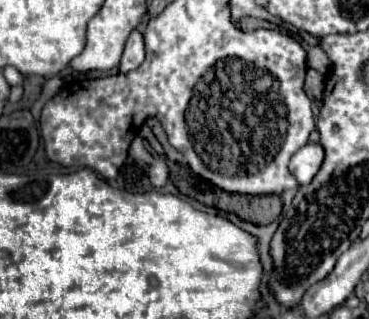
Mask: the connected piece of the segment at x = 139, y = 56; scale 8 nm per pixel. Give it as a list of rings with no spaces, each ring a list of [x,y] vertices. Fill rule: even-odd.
[[[133,30],[127,38],[127,44],[125,44],[125,52],[123,52],[123,58],[121,58],[121,64],[119,64],[119,72],[129,72],[129,70],[135,70],[145,58],[145,44],[143,44],[143,34]]]

